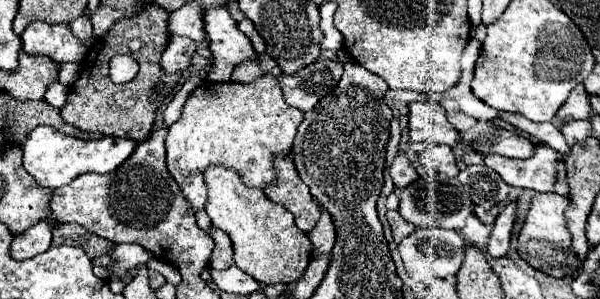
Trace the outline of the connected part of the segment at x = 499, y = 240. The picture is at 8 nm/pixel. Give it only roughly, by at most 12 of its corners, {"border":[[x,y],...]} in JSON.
{"border":[[515,203],[505,205],[493,223],[487,253],[505,257],[509,249]]}

